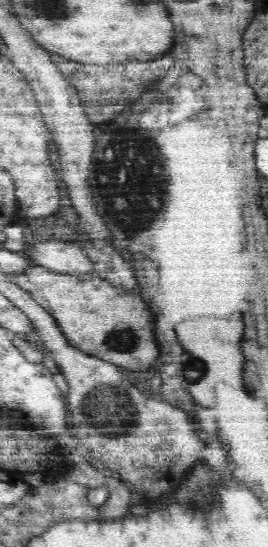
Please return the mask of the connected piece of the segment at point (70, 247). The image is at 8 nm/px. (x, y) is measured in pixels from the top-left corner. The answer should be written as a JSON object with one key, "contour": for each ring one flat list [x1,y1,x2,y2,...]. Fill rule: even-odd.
{"contour":[[35,240,32,249,25,249,25,255,35,265,46,266,63,274,94,274,94,265,87,254,74,242]]}

